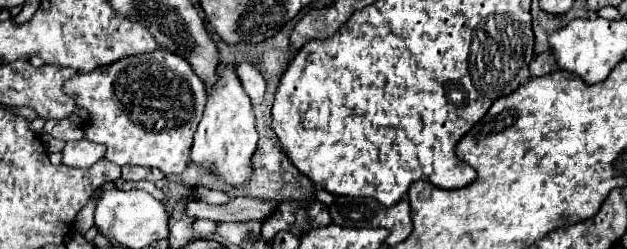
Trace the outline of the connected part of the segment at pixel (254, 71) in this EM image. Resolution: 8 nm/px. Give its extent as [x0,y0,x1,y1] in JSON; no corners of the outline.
[235,63,265,105]

